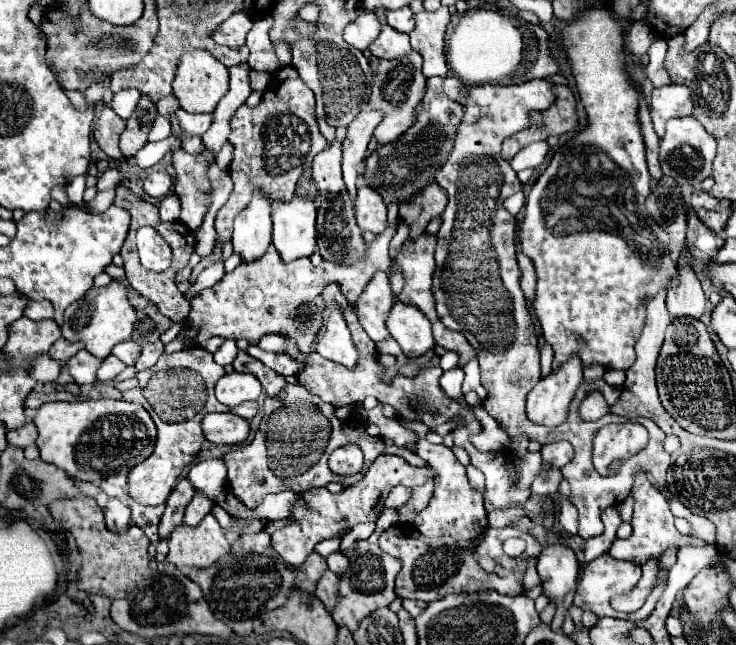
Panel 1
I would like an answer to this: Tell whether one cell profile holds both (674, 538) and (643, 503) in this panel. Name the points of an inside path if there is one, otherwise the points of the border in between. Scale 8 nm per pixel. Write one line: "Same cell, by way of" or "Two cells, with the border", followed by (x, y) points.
Same cell, by way of (656, 523)

